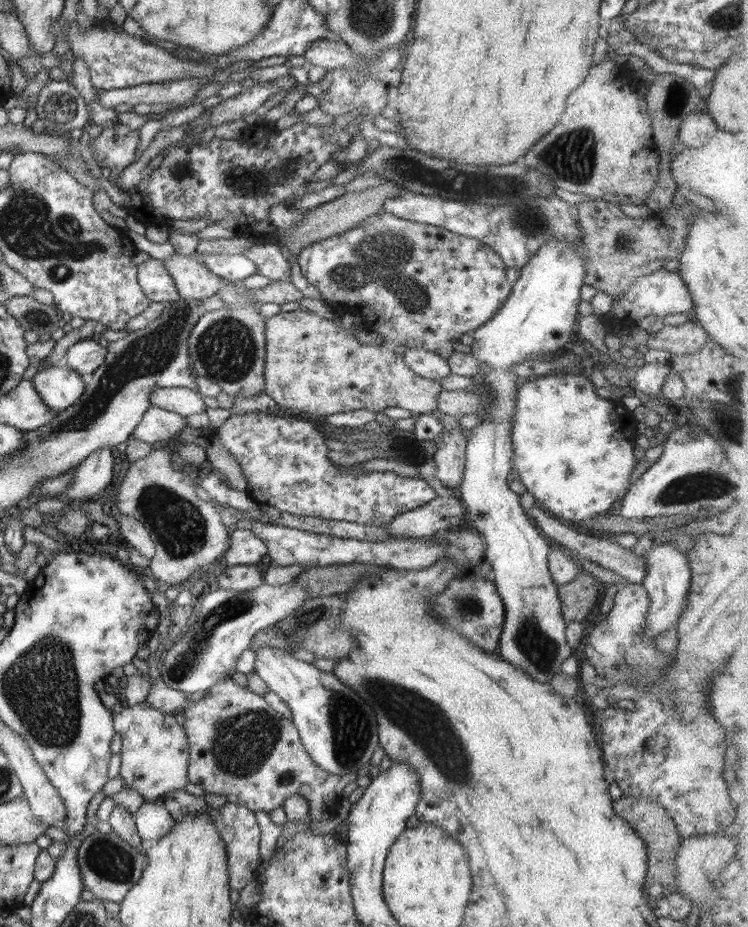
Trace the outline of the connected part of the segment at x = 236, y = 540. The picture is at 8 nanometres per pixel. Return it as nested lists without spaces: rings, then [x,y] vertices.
[[[237,528],[230,534],[229,547],[226,552],[226,562],[230,566],[257,565],[267,554],[264,541],[254,536],[250,530]]]

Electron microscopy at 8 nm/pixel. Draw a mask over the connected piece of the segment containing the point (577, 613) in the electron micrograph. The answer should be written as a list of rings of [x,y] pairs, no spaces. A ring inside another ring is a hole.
[[[586,570],[579,571],[576,578],[572,582],[557,585],[559,597],[561,600],[561,611],[565,622],[582,622],[586,615],[591,611],[593,605],[596,604],[598,594],[603,595],[609,584],[603,583],[599,578],[592,575]]]

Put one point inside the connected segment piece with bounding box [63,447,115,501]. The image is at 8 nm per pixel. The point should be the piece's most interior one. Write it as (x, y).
(92, 476)

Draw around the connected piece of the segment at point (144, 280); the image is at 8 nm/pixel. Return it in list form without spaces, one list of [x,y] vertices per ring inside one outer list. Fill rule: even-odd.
[[[150,257],[137,264],[137,281],[151,302],[173,303],[180,297],[173,278],[160,259]]]

